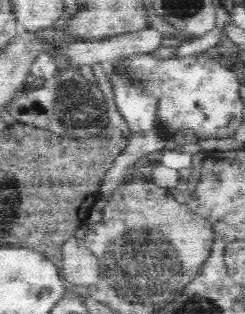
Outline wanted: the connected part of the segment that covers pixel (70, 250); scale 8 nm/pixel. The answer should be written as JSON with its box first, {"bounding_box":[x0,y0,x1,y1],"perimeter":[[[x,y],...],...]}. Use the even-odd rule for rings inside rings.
{"bounding_box":[61,235,100,289],"perimeter":[[[74,235],[64,242],[61,256],[62,277],[70,285],[87,289],[100,278],[99,258],[87,247],[83,238]]]}

